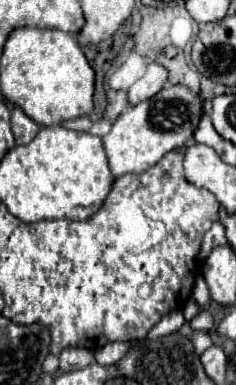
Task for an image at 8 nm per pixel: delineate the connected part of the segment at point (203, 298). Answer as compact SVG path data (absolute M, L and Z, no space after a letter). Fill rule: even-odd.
M198 276L198 278L196 278L196 282L194 282L192 298L200 304L200 308L204 308L204 306L210 302L210 292L208 292L208 286L206 286L206 282L204 282L204 278L202 278L202 276Z

